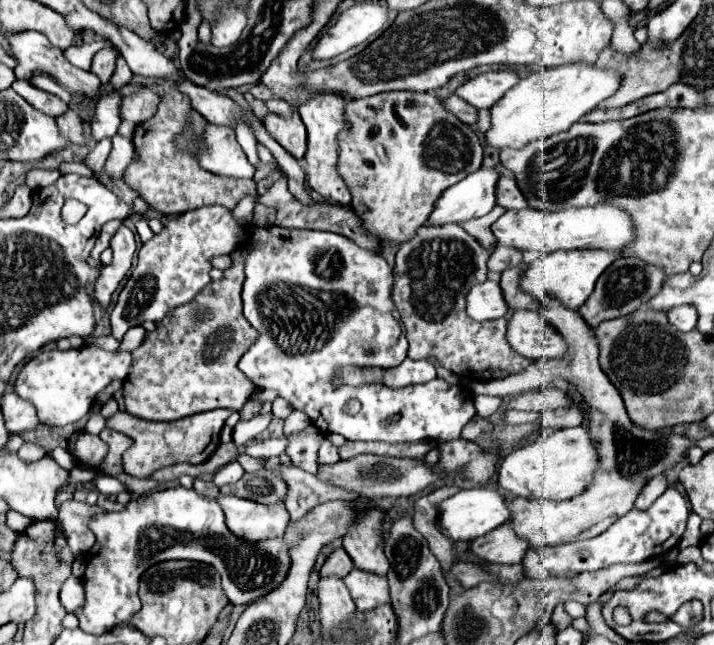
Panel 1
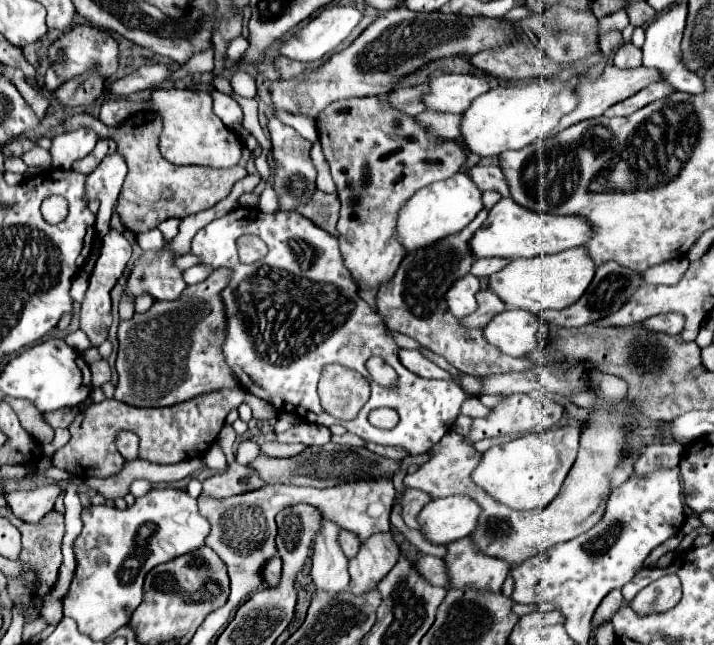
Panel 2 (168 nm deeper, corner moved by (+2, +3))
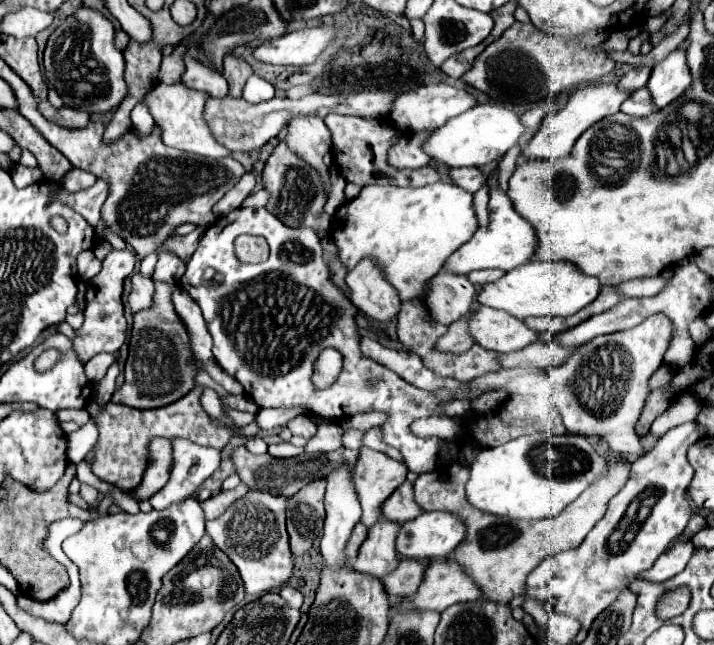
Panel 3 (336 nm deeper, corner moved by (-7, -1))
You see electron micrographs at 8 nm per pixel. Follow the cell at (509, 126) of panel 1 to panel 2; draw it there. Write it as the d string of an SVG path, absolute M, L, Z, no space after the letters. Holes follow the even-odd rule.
M535 79L535 81L525 81L525 83L507 83L497 89L491 89L483 95L479 95L471 107L461 115L461 143L469 153L475 153L479 157L495 157L507 149L523 149L531 145L533 141L549 135L557 123L561 121L563 115L567 115L573 107L577 105L575 99L575 89L567 87L567 81L557 81L557 79Z

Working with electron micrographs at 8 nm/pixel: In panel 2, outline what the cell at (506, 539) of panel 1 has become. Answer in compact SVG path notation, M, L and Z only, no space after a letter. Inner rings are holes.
M469 537L453 541L447 545L447 555L443 557L445 565L447 565L447 573L449 573L449 589L479 589L479 591L491 591L491 593L499 593L501 585L509 573L509 563L495 559L495 557L487 557L483 553L479 553L473 545L473 541Z

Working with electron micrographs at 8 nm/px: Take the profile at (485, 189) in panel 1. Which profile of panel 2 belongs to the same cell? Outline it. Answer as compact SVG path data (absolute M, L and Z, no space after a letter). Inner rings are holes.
M455 173L445 181L435 181L419 189L411 199L407 199L403 209L397 213L397 241L403 243L405 253L423 249L423 245L433 245L451 233L459 233L459 229L471 223L479 209L483 209L481 191L475 189L475 183L465 173Z

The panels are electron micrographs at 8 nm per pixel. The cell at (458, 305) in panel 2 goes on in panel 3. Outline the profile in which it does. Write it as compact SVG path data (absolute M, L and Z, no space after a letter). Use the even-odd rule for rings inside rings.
M438 273L430 279L430 283L432 289L428 289L428 309L432 309L432 317L450 325L470 311L476 287L466 275Z

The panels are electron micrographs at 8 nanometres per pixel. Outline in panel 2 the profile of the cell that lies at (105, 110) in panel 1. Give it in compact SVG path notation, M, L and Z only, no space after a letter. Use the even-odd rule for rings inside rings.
M77 129L71 133L63 133L51 139L51 159L53 167L71 169L71 165L83 157L87 157L99 137L89 129Z

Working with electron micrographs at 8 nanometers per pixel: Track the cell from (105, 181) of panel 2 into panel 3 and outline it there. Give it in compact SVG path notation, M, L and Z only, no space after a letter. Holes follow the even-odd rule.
M98 179L92 187L82 189L78 193L70 193L60 189L60 193L56 193L56 199L68 203L76 213L80 213L90 225L96 225L100 219L100 209L104 205L104 201L108 199L108 189L110 183L106 179Z

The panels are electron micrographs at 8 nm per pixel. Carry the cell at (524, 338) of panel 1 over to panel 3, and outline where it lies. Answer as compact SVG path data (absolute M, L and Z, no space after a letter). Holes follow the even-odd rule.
M480 307L472 315L470 333L478 345L498 353L512 353L538 341L538 333L524 321L492 307Z

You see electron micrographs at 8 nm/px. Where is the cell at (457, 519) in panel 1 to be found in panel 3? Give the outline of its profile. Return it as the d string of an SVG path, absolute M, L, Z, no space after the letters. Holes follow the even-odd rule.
M432 511L404 523L400 527L396 549L414 559L448 557L466 537L466 523L456 513Z

